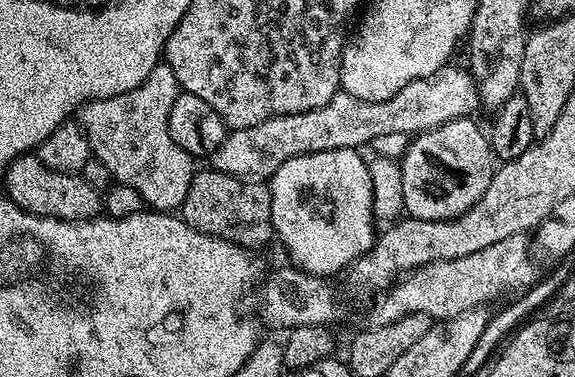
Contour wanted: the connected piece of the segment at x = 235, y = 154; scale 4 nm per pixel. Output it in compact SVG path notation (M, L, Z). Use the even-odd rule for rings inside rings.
M467 68L440 69L433 77L418 79L414 83L406 83L398 95L390 95L385 101L363 101L354 99L354 95L338 91L326 107L318 107L314 111L302 111L298 115L282 115L271 117L262 123L254 123L254 127L231 130L224 141L217 147L210 158L211 168L229 173L235 177L245 179L270 179L286 163L286 159L294 159L298 155L317 153L318 151L334 151L335 149L359 150L360 145L371 146L374 139L385 134L404 132L409 135L425 133L434 127L442 127L459 117L472 117L475 109L480 105L480 95L476 91L476 84L472 81L472 74Z

